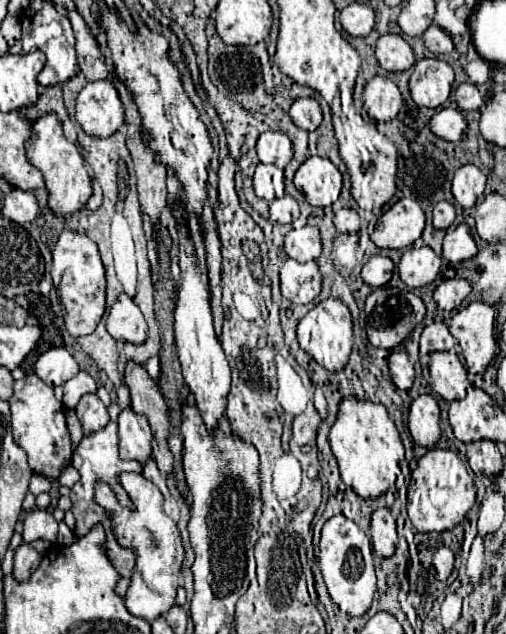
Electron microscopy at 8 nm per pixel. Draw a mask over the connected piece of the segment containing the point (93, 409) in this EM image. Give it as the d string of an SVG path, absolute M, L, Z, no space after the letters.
M96 393L84 395L84 397L78 401L78 405L76 405L76 415L78 415L78 419L82 421L84 435L104 429L104 427L108 425L108 421L110 421L106 407L104 407L104 403L98 399Z

